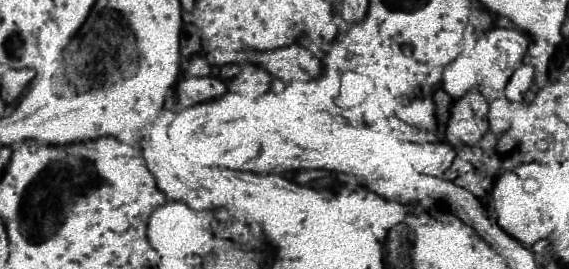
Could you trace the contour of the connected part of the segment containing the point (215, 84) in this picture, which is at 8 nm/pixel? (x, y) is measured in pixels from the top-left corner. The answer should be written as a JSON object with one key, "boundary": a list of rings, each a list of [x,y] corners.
{"boundary":[[[187,76],[185,80],[179,82],[177,86],[177,98],[183,106],[191,106],[215,96],[221,96],[227,90],[225,82],[217,78],[193,78]]]}

